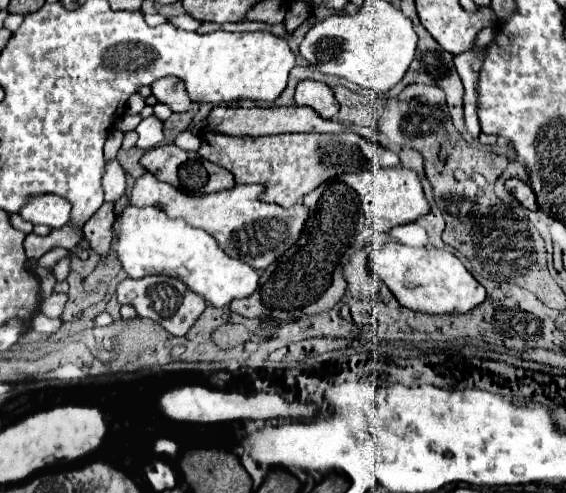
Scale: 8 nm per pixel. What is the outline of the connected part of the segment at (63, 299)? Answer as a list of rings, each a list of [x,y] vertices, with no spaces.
[[[52,293],[47,299],[41,302],[41,313],[50,318],[60,318],[64,311],[64,307],[67,301],[67,294]]]

